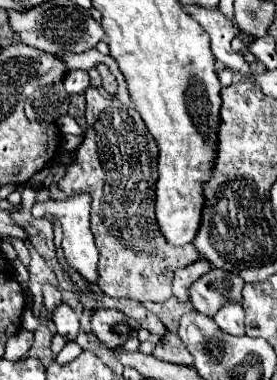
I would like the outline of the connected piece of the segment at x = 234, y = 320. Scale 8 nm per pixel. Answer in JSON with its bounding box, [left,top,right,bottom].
[213,301,245,335]

